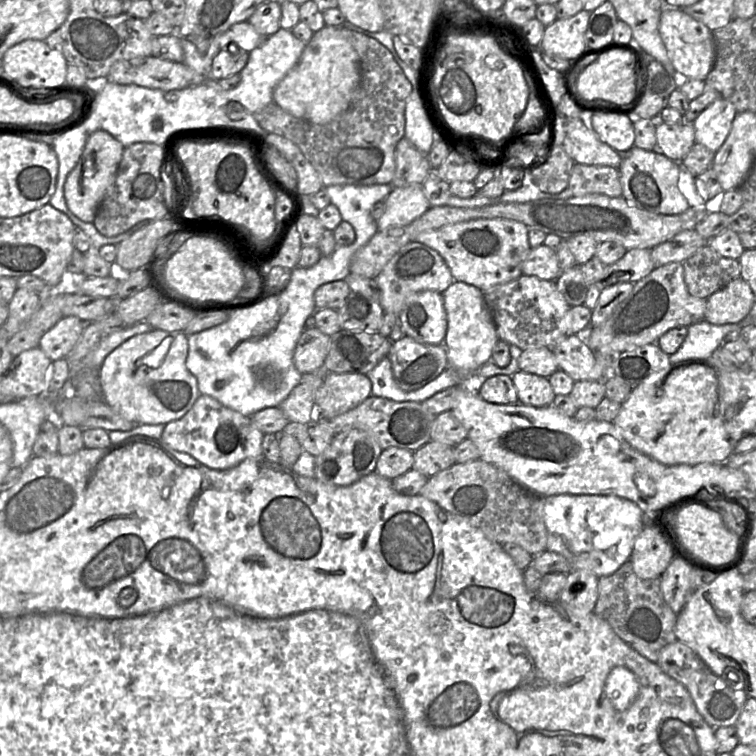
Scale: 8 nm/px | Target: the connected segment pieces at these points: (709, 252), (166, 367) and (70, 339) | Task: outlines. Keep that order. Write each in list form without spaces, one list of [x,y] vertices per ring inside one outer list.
[[[708,245],[687,258],[683,267],[687,289],[697,298],[706,299],[732,280],[741,277],[738,259],[724,257]]]
[[[151,330],[114,349],[99,371],[102,398],[134,424],[168,424],[182,418],[201,395],[196,377],[187,369],[188,339],[183,332]]]
[[[75,316],[63,317],[44,333],[39,348],[52,361],[65,358],[76,345],[86,323]]]

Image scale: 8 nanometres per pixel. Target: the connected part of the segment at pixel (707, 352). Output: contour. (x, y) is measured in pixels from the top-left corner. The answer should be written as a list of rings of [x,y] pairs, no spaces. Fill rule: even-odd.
[[[703,320],[688,326],[684,342],[674,354],[669,355],[671,364],[708,359],[733,330],[741,331],[741,323],[715,325]]]

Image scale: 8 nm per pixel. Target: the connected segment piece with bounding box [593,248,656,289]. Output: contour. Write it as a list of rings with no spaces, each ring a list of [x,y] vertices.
[[[631,249],[616,263],[607,266],[603,277],[593,285],[603,289],[622,282],[635,284],[655,269],[651,249]]]

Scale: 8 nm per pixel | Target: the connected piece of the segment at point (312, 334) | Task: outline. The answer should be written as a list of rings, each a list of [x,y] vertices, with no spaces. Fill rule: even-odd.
[[[315,326],[303,331],[293,354],[294,365],[302,375],[323,370],[330,337]]]

